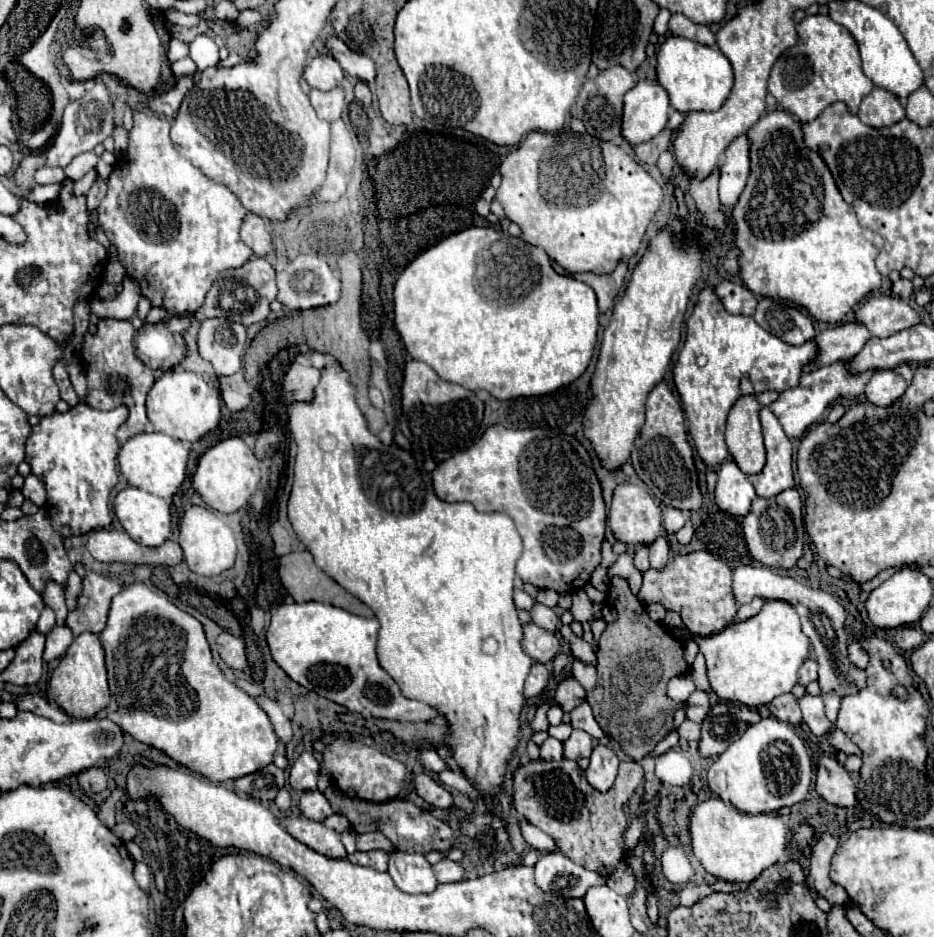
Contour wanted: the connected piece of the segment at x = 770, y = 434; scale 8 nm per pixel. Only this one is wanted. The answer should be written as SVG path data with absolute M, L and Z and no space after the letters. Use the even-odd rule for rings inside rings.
M761 407L761 425L767 449L767 463L765 469L759 475L751 475L749 481L759 497L769 499L793 487L793 473L791 473L793 445L787 439L779 419L773 415L773 411L769 411L769 407Z

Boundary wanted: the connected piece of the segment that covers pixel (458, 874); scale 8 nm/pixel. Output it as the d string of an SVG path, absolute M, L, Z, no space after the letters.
M441 859L439 863L435 863L433 873L437 875L439 883L451 883L451 881L463 879L463 867L455 861L449 861L449 859Z

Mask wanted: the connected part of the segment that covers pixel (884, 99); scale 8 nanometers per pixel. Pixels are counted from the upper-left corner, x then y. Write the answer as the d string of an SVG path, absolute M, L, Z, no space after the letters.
M873 87L873 91L861 101L857 117L869 127L891 127L893 123L905 119L905 109L895 95Z

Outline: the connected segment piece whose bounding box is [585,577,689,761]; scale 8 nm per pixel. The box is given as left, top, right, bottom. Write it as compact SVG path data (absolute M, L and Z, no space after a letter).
M613 577L607 591L607 603L617 611L617 621L609 623L599 639L597 649L597 685L593 691L587 691L587 703L593 709L595 721L605 731L607 737L615 739L621 749L635 761L653 753L659 741L663 741L673 731L673 715L677 705L665 695L665 687L671 677L683 675L689 671L689 665L683 659L683 643L663 625L649 619L645 605L631 593L629 583L623 577Z

